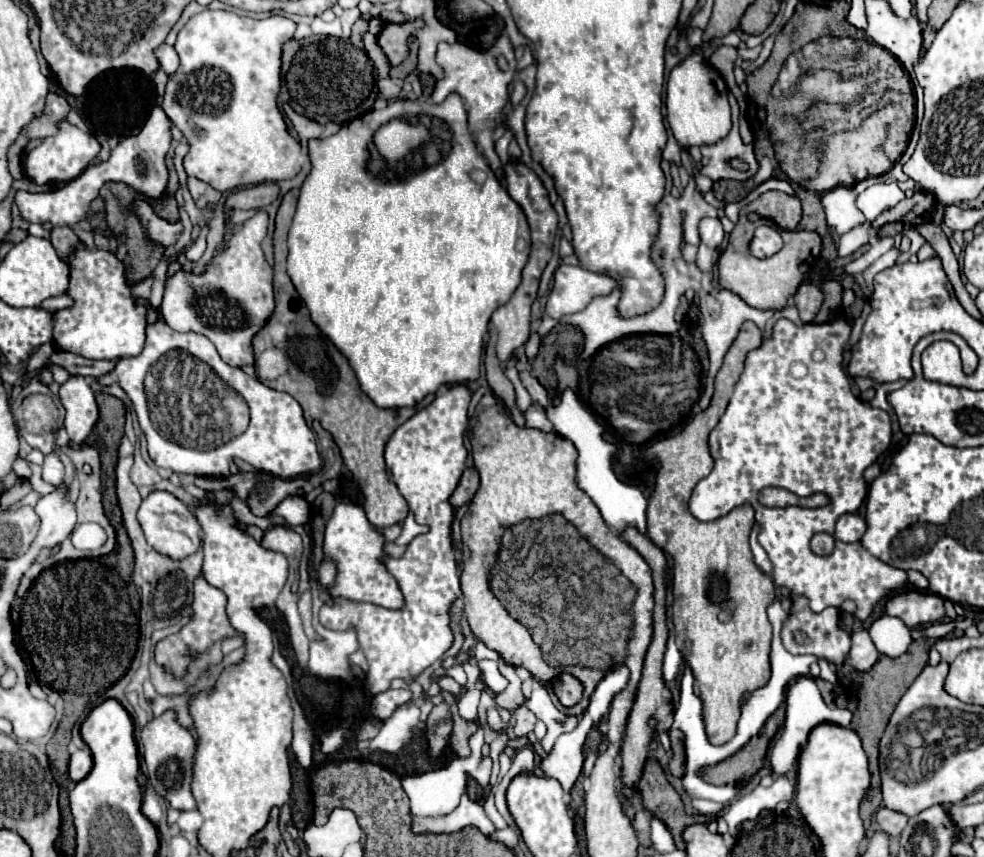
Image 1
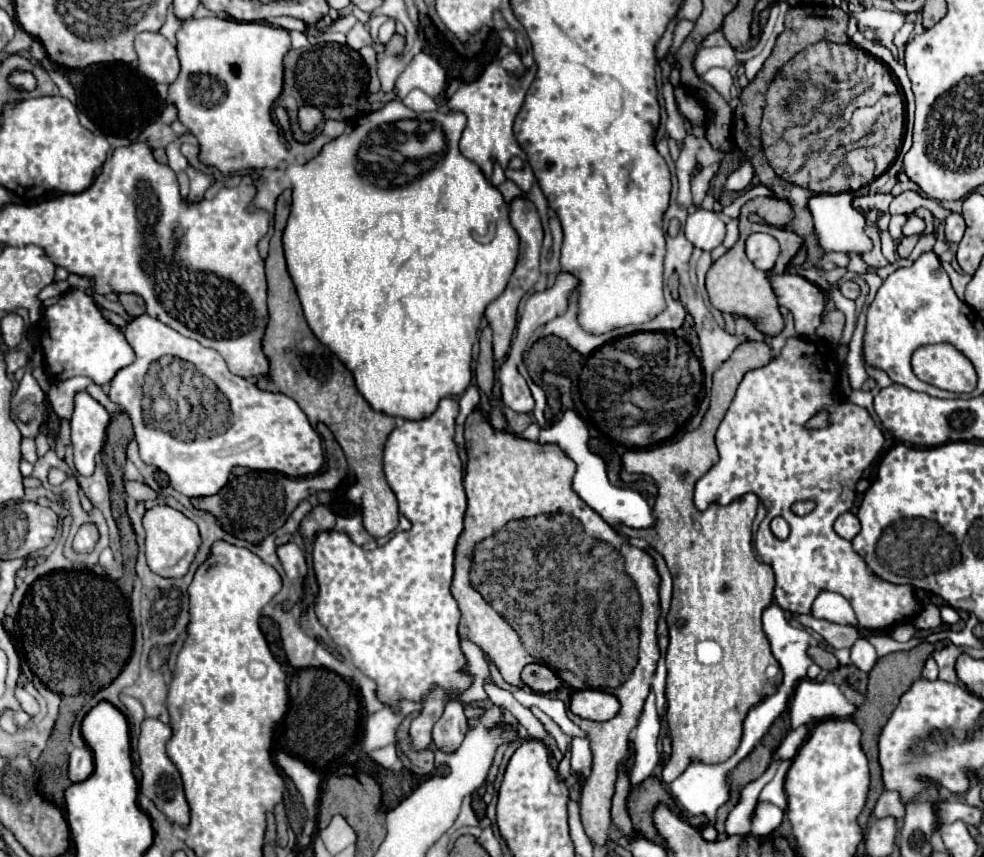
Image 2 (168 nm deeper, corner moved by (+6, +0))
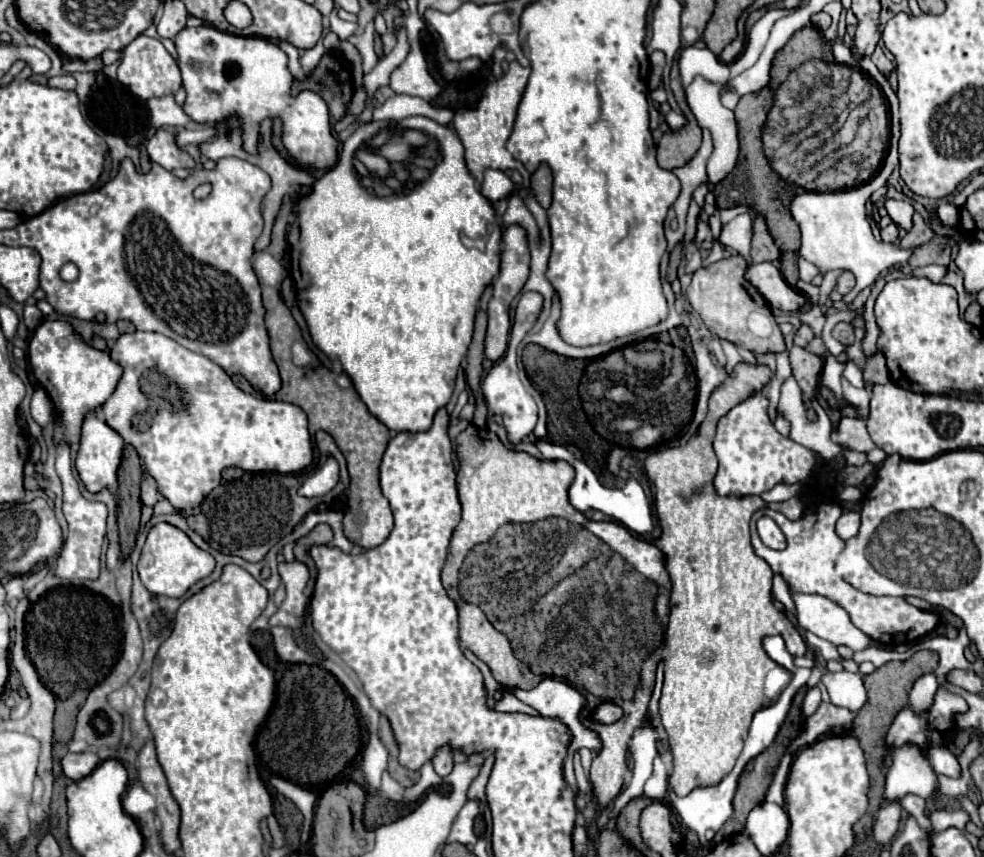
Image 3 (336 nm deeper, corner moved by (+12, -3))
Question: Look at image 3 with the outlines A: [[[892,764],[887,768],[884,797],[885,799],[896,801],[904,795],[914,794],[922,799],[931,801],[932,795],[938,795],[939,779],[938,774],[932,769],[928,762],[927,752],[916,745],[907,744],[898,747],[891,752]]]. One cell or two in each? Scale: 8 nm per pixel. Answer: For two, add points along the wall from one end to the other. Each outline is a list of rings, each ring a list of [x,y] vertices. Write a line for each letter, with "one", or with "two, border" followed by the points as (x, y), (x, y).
A: one

